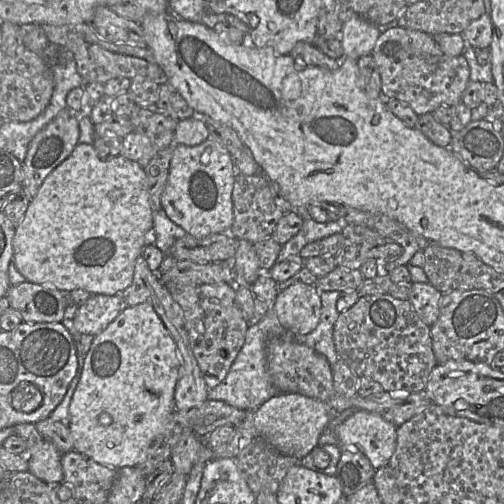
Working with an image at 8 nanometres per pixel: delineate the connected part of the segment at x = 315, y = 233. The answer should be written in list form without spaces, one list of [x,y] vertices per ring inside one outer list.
[[[304,208],[300,213],[304,217],[303,225],[299,232],[282,246],[276,263],[280,263],[290,256],[300,254],[301,249],[309,243],[341,233],[344,226],[347,225],[344,221],[317,222],[310,217],[307,208]]]

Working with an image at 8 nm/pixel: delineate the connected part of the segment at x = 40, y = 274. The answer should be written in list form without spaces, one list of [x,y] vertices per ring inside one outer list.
[[[78,143],[71,154],[56,166],[44,179],[38,192],[30,200],[22,220],[14,228],[14,236],[12,239],[12,260],[19,273],[24,276],[26,281],[32,283],[52,285],[59,291],[83,289],[90,294],[121,296],[121,293],[128,288],[133,281],[136,260],[142,255],[143,248],[145,247],[145,234],[153,227],[153,215],[154,212],[150,206],[147,190],[147,178],[143,167],[137,162],[129,160],[121,155],[110,160],[102,160],[97,155],[93,145]]]

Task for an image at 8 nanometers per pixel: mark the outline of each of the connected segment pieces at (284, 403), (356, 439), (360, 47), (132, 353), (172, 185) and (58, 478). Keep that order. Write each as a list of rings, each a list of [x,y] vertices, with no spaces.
[[[278,393],[254,411],[257,436],[284,455],[303,458],[317,445],[318,439],[336,413],[328,404],[298,393]]]
[[[357,410],[332,430],[341,450],[362,452],[375,470],[384,466],[396,449],[397,426],[377,413]]]
[[[354,14],[343,26],[338,39],[343,47],[343,57],[358,60],[372,53],[380,31],[376,24]]]
[[[149,302],[124,305],[118,316],[93,337],[85,355],[79,383],[69,405],[67,426],[74,451],[95,462],[119,470],[138,466],[145,461],[167,418],[175,410],[175,388],[179,377],[177,345]]]
[[[207,139],[196,146],[177,144],[161,197],[162,208],[175,224],[192,236],[229,232],[234,221],[232,192],[236,174],[235,160],[233,162],[230,152],[219,143]]]
[[[44,440],[41,447],[28,459],[28,471],[46,483],[62,482],[62,454],[50,442]]]

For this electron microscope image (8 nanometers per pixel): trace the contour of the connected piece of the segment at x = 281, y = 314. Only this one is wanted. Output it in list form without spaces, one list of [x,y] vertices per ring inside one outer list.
[[[295,283],[280,291],[274,309],[282,326],[293,333],[312,332],[320,322],[321,292],[315,284],[304,283]]]

